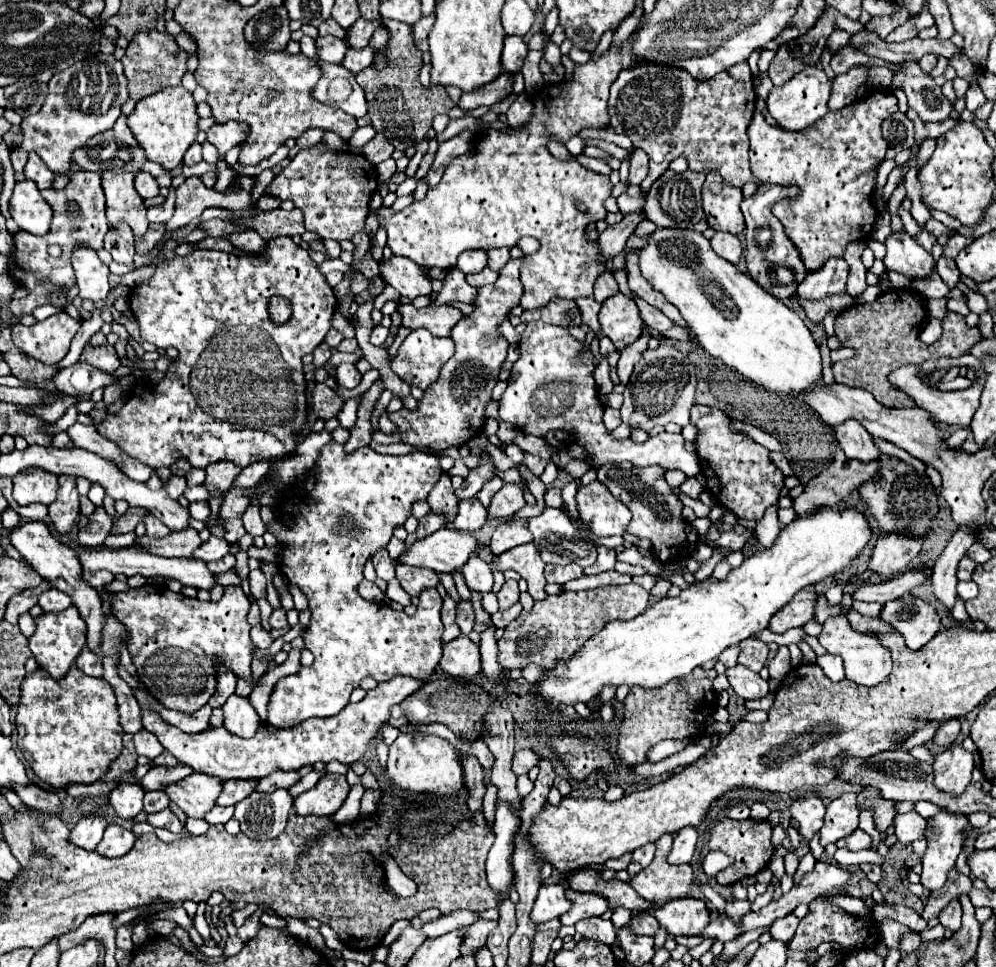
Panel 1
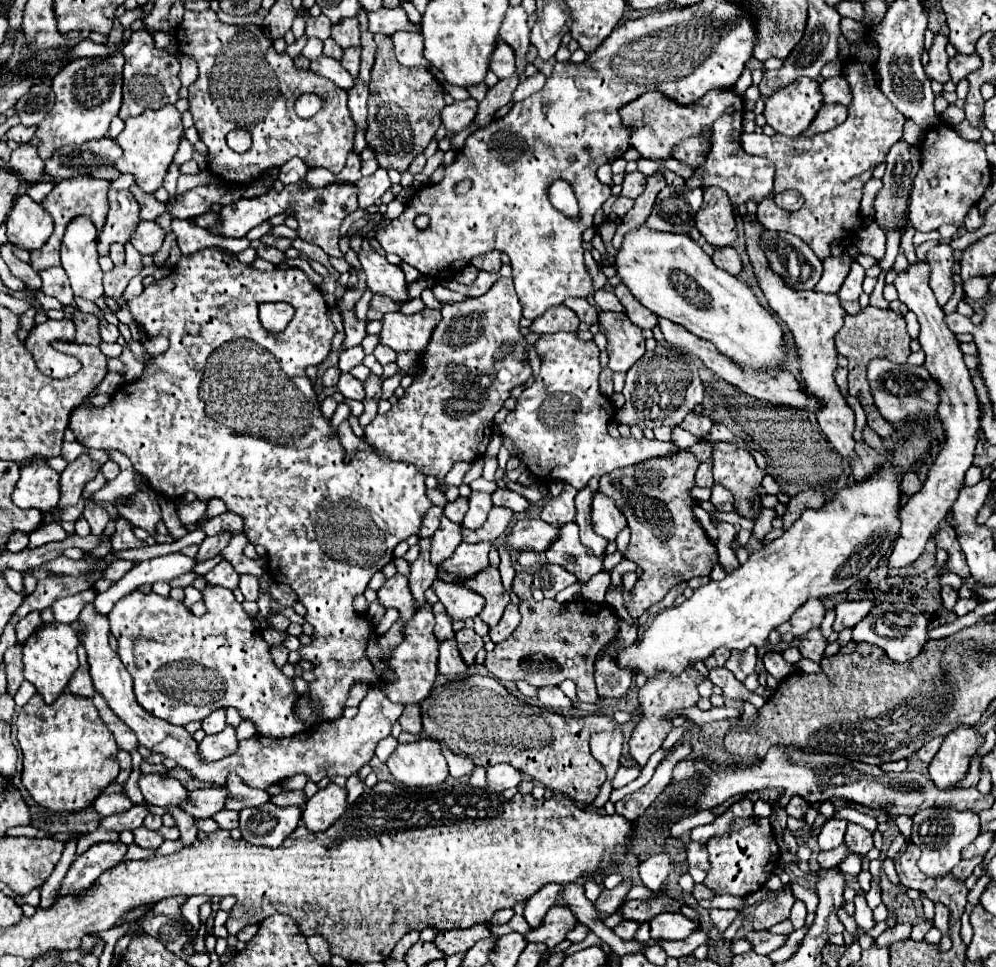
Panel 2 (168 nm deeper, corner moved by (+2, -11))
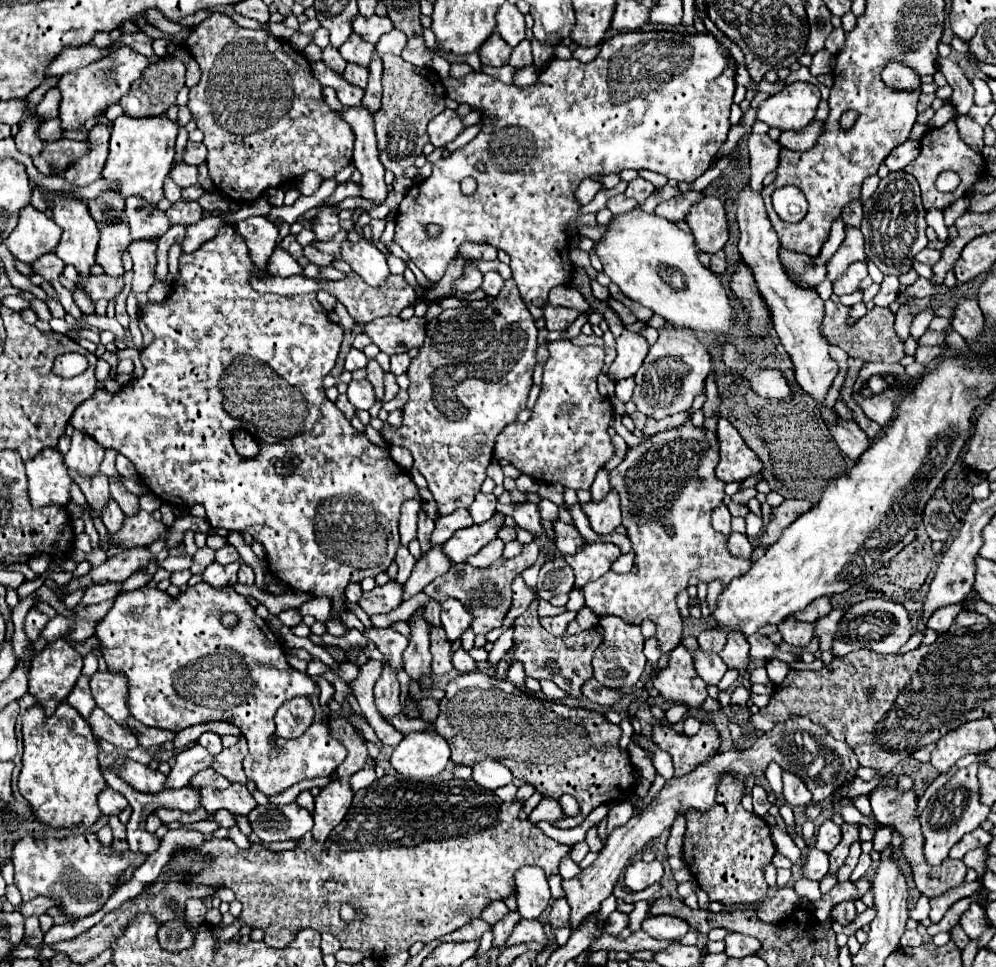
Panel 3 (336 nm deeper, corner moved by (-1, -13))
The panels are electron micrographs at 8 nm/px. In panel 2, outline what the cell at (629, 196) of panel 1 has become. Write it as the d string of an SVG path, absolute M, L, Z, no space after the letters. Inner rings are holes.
M618 196L618 200L614 202L612 210L616 212L618 218L622 218L622 216L632 208L632 204L634 204L634 200L630 200L630 198L626 198L626 196Z

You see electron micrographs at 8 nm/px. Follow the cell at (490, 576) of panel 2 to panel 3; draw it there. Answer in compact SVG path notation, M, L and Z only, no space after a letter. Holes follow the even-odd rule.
M535 542L523 546L523 552L515 558L501 558L497 564L491 564L487 568L473 568L471 564L453 564L447 574L435 578L431 584L423 588L423 592L437 602L445 602L447 598L459 600L467 612L473 616L471 628L475 634L487 634L503 624L503 618L507 616L511 608L511 582L515 576L519 576L525 568L533 566L539 556L539 546Z

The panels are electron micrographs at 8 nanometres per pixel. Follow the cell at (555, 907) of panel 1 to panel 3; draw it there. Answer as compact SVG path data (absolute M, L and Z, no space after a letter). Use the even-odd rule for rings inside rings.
M537 866L519 868L515 876L515 884L517 884L515 898L517 898L519 914L527 920L539 918L551 902L545 872L541 872L541 868Z

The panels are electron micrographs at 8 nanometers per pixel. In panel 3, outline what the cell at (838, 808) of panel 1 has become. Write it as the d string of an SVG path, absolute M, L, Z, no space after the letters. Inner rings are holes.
M825 820L815 832L815 848L821 852L831 852L841 840L841 830L831 820Z

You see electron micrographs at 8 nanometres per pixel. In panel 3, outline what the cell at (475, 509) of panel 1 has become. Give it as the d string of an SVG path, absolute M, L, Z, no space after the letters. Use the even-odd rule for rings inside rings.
M479 492L475 496L475 502L469 506L469 512L473 516L473 522L475 524L487 522L495 514L495 504L497 504L495 494L483 494L483 492Z

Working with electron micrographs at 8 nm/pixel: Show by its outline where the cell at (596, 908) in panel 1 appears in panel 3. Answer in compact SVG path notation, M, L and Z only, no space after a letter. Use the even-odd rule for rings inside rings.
M521 920L517 924L517 928L513 930L513 934L509 936L509 940L505 942L505 946L513 946L513 944L527 944L527 942L539 942L545 944L545 932L543 932L543 924L539 920Z

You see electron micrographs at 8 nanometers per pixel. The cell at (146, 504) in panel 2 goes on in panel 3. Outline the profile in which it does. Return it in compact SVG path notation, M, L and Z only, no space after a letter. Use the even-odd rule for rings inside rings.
M111 478L109 484L111 484L111 498L121 506L123 514L127 514L127 516L135 514L139 510L139 498L125 490L121 478Z

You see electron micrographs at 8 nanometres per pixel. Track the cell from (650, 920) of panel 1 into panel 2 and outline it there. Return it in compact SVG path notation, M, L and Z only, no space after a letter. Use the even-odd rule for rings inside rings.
M622 920L616 928L614 928L614 932L624 940L624 942L628 942L628 940L634 940L634 936L636 936L636 932L638 932L638 928L640 928L640 924L638 922L630 922L630 920Z

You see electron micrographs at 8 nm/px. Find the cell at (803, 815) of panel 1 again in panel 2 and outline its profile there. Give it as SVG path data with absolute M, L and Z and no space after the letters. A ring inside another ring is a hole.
M794 796L786 806L786 814L792 818L798 818L798 820L804 820L808 810L810 810L810 802L806 802L802 796Z

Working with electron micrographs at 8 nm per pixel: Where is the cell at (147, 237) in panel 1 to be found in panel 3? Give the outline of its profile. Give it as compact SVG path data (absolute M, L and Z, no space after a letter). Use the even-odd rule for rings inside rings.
M107 274L101 276L79 276L79 284L85 288L85 292L91 296L91 300L99 300L99 298L115 298L121 290L123 290L123 278L115 280Z

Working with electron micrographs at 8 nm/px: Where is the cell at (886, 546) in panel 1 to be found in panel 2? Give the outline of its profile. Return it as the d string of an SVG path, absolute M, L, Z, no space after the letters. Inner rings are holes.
M914 262L904 272L898 272L894 286L898 290L898 300L904 302L920 322L920 336L918 342L922 346L922 352L926 354L924 368L932 374L934 380L942 386L942 402L938 406L938 418L944 428L944 444L932 462L928 470L928 478L922 484L922 490L916 492L906 506L900 510L900 534L894 540L892 554L888 558L888 568L904 568L924 552L924 546L932 532L938 528L938 524L946 518L952 504L958 498L960 488L964 488L964 474L972 466L974 448L978 444L976 430L978 430L978 398L976 390L972 386L968 368L962 360L960 342L956 340L956 334L948 330L944 324L944 312L938 306L932 290L930 290L930 266L926 262Z

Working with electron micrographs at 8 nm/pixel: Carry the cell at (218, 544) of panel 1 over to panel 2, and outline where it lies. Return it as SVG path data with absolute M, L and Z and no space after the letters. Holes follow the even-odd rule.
M180 552L138 562L128 574L124 574L118 582L114 582L106 592L100 592L94 600L94 606L100 614L108 614L120 598L138 590L142 584L156 584L160 580L170 582L186 572L192 572L194 566L196 566L196 558L184 556Z

